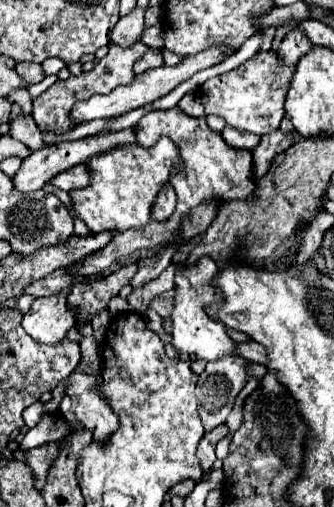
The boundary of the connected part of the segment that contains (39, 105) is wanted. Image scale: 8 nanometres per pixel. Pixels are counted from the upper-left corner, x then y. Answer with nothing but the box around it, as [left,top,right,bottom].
[33,43,147,133]

